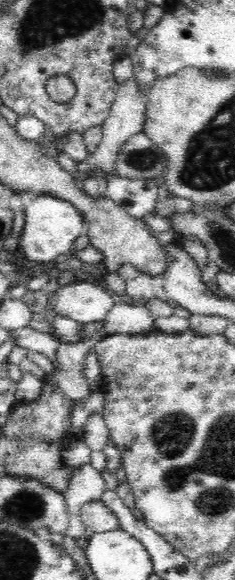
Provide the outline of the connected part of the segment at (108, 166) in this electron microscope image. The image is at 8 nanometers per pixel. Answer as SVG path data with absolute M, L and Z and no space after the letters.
M134 76L124 84L118 84L117 97L115 97L113 107L109 111L109 117L105 117L105 121L101 123L103 129L101 143L99 143L90 158L94 168L104 171L110 177L115 175L117 153L121 153L125 141L129 140L133 135L144 131L147 105L147 96L140 93L139 84L134 79Z

